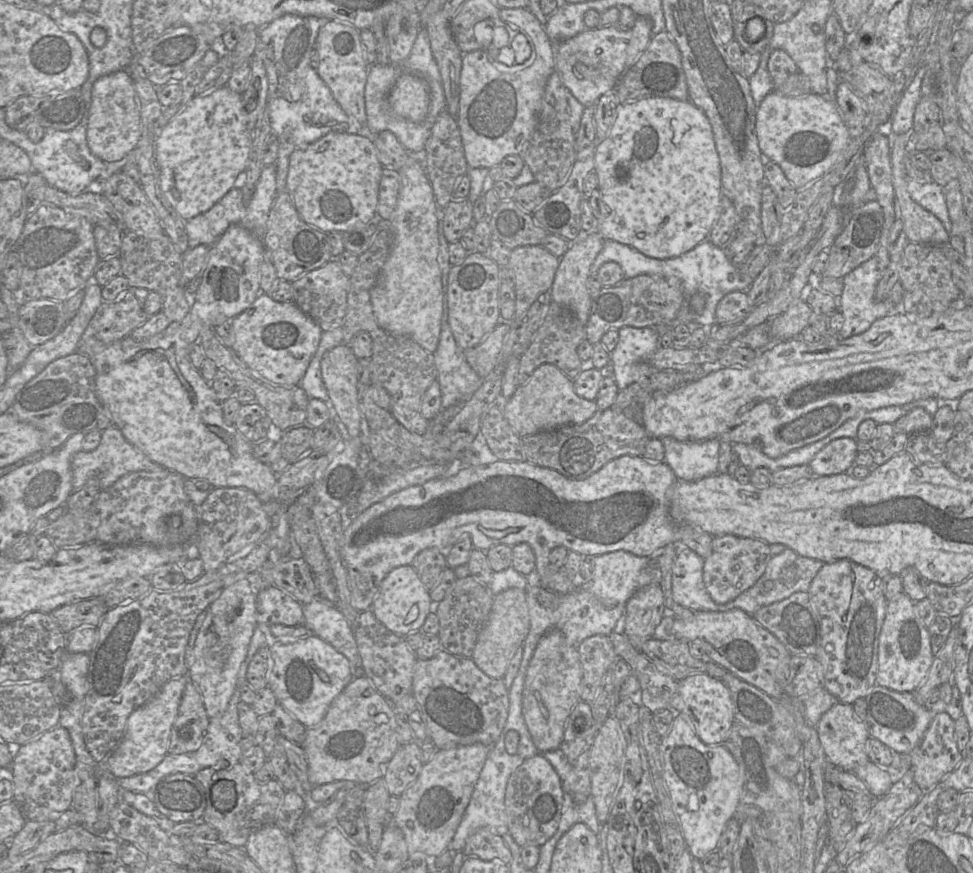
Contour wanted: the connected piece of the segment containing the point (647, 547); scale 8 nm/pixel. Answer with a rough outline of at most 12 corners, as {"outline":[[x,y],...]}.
{"outline":[[498,460],[407,487],[344,528],[351,605],[463,533],[482,551],[705,559],[665,462],[583,480]]}

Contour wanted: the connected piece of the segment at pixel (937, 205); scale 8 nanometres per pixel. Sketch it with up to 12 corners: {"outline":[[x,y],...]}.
{"outline":[[908,179],[911,199],[935,215],[951,233],[943,187]]}

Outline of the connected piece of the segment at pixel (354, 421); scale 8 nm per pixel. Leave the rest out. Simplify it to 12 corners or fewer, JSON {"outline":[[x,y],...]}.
{"outline":[[342,344],[323,355],[323,383],[350,438],[362,417],[358,358]]}

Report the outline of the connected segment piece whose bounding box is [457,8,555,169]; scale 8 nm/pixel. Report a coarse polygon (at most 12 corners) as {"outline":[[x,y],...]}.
{"outline":[[528,8],[500,18],[533,64],[500,72],[463,54],[457,122],[469,168],[499,166],[531,138],[554,44]]}

